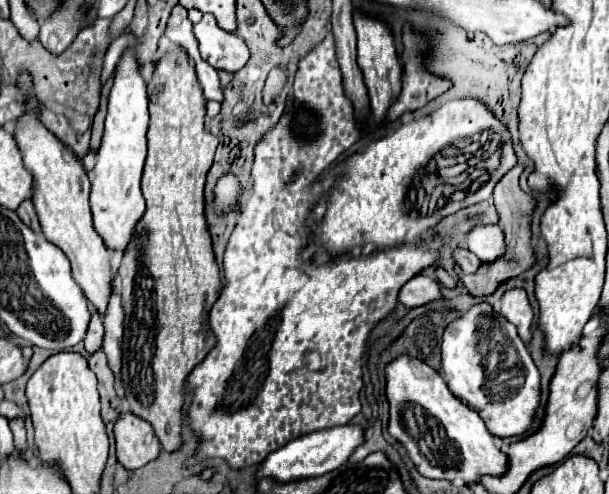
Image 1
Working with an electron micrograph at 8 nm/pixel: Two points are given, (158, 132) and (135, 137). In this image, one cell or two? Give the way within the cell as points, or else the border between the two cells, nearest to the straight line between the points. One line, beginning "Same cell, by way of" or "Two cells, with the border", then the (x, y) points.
Two cells, with the border (141, 217), (146, 209), (145, 198), (141, 191), (141, 177), (147, 156), (147, 131), (149, 128), (147, 83)

